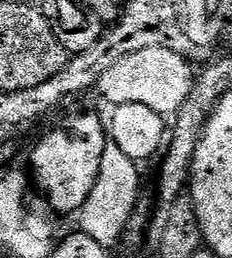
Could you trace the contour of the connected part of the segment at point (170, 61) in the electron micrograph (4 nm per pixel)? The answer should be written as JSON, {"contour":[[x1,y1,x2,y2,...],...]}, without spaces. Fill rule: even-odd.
{"contour":[[145,48,145,52,133,52,133,56,117,60,117,64,99,78,97,91,112,107,145,104,145,108,153,108,153,112,174,116,181,104,185,104,185,96,189,96,195,76,192,63,177,52,169,52,169,48]]}

